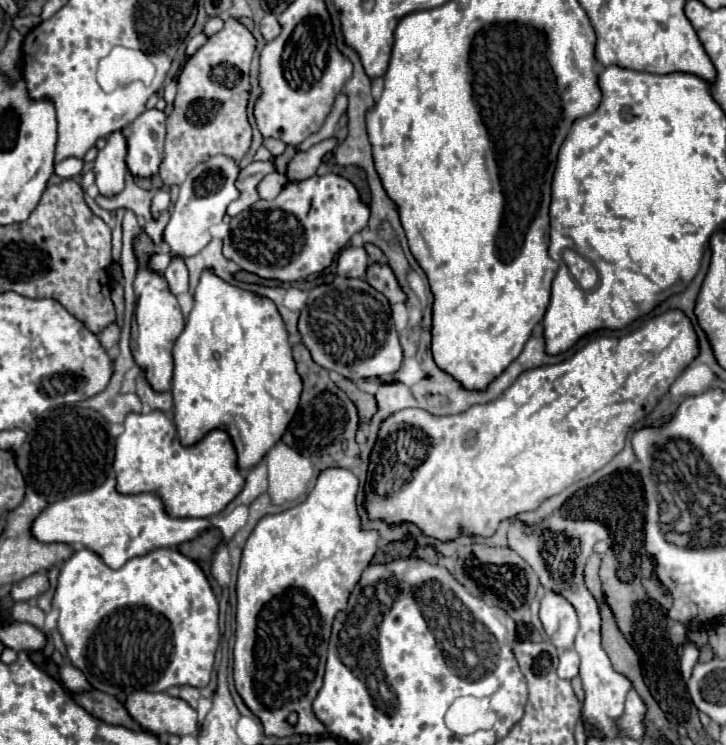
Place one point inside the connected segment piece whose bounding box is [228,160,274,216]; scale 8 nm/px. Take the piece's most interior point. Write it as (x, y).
(247, 182)

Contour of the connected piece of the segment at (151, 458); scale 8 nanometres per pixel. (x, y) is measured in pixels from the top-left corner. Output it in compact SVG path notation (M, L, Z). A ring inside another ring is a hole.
M160 410L126 416L124 432L116 440L116 456L112 468L116 472L116 490L120 494L156 492L164 502L166 514L172 518L208 518L220 514L244 486L244 476L236 468L236 452L232 440L224 430L212 430L198 444L186 448L178 440L174 422L170 422Z

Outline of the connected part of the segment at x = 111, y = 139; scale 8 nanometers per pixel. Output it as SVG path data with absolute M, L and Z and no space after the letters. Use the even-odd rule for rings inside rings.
M114 132L108 136L108 144L98 152L94 160L96 186L102 196L116 196L124 190L126 178L126 138L122 132Z

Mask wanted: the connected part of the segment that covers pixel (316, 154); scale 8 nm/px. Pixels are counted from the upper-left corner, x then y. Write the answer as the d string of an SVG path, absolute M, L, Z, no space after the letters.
M330 138L330 140L324 140L324 142L316 144L316 146L312 146L306 152L298 152L288 164L288 170L286 170L288 180L290 182L300 182L300 180L306 180L306 178L314 176L316 168L322 162L322 156L326 152L330 152L334 146L336 146L336 142L334 142L334 138Z

